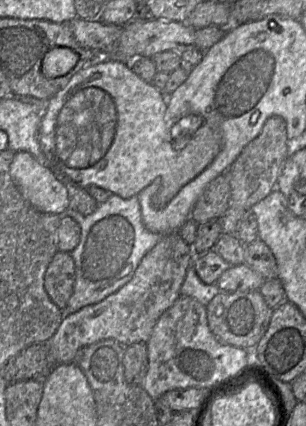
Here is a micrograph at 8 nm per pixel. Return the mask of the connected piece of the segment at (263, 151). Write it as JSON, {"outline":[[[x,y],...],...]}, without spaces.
{"outline":[[[281,117],[268,118],[259,135],[244,147],[224,173],[229,180],[231,194],[227,210],[218,219],[222,233],[236,234],[238,222],[243,215],[276,188],[278,176],[288,157],[287,140],[285,120]]]}

